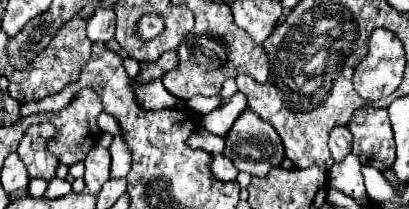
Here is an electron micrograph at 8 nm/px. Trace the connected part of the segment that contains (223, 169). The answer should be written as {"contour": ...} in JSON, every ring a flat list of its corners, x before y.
{"contour":[[212,155,212,163,210,163,210,171,216,179,222,181,235,180,238,175,238,170,230,159,222,157,222,155]]}

